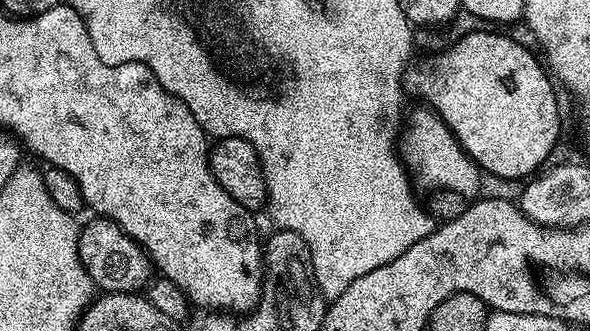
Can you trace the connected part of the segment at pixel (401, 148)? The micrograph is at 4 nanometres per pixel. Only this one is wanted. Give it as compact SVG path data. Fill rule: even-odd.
M419 108L403 118L398 134L398 152L419 200L429 213L449 221L462 215L462 211L469 209L473 201L480 200L482 170L460 146L460 141L452 134L452 128L442 120L435 109Z

